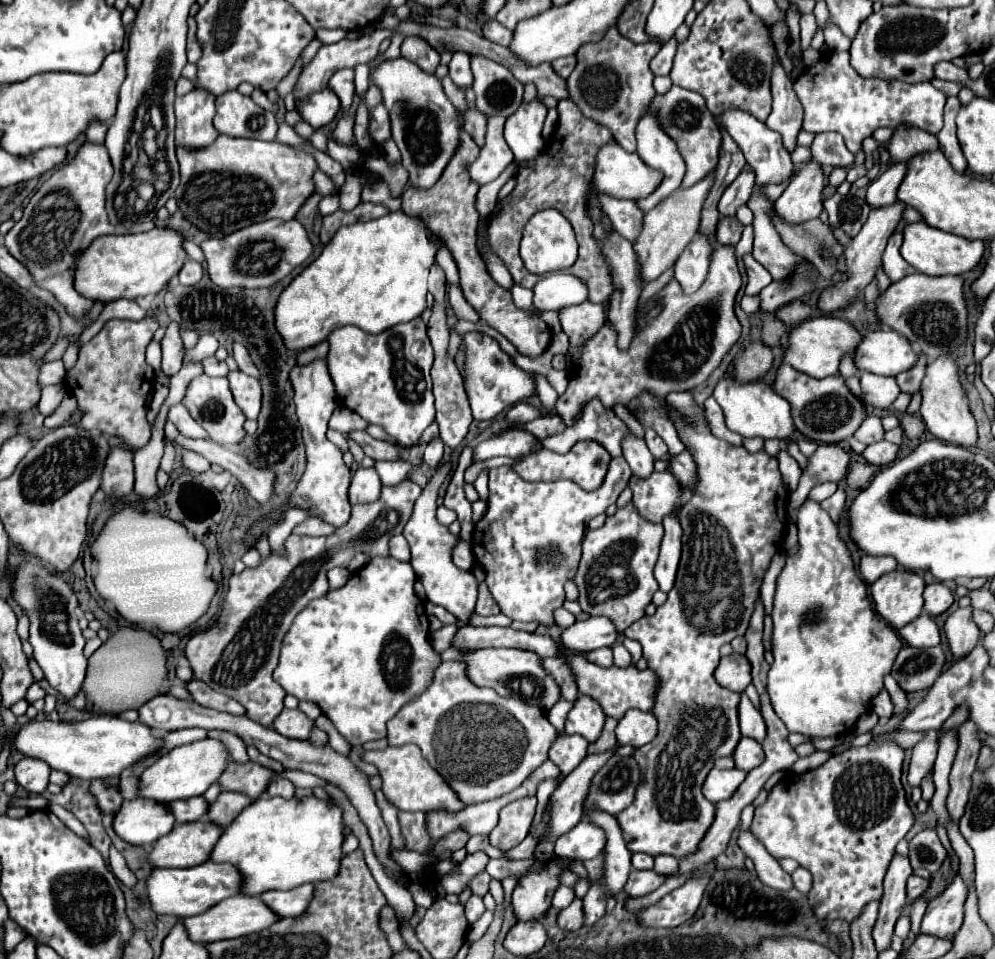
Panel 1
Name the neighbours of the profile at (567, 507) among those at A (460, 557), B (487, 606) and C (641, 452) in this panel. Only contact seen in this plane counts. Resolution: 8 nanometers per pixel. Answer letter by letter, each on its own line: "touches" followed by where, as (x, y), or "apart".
A: touches (472, 552)
B: touches (492, 596)
C: touches (627, 464)

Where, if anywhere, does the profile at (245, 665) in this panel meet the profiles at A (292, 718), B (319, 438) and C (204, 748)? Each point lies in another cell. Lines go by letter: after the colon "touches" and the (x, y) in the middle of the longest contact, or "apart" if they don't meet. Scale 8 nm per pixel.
A: touches (276, 717)
B: touches (348, 520)
C: apart

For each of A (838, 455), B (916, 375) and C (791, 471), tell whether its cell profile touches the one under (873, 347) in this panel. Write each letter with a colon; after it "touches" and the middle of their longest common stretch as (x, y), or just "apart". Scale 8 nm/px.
A: apart
B: touches (912, 368)
C: apart

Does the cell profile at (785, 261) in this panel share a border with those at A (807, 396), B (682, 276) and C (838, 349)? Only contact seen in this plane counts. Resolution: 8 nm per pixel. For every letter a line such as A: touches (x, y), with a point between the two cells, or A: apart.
A: apart
B: apart
C: apart

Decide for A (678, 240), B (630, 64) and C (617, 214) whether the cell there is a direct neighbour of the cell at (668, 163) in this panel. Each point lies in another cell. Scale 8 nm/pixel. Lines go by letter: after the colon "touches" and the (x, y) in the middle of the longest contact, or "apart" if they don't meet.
A: touches (661, 201)
B: touches (635, 133)
C: touches (638, 207)

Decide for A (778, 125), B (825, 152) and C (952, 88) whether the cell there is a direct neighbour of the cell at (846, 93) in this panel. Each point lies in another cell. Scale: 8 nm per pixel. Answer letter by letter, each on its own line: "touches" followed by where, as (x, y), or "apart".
A: touches (800, 103)
B: touches (842, 139)
C: touches (938, 88)

